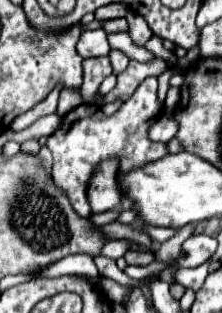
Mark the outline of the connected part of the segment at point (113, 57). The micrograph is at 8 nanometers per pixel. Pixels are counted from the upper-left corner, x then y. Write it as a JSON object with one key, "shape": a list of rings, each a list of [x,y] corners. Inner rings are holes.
{"shape":[[[110,51],[108,55],[110,55],[110,61],[112,61],[112,69],[114,69],[114,73],[116,73],[116,75],[122,73],[122,71],[126,69],[126,65],[128,65],[130,59],[128,59],[122,51]]]}

